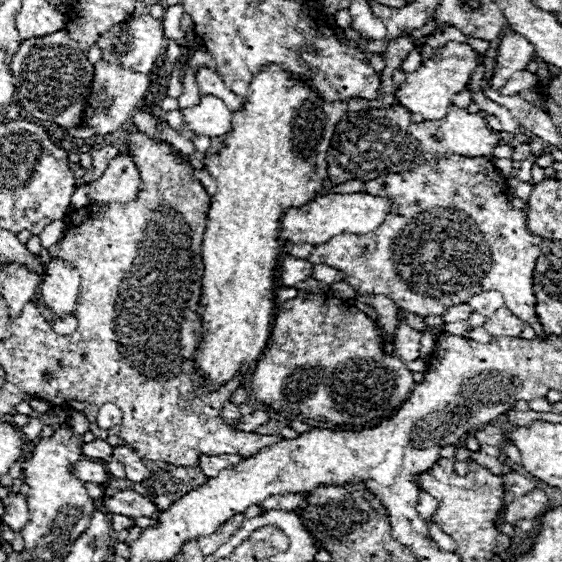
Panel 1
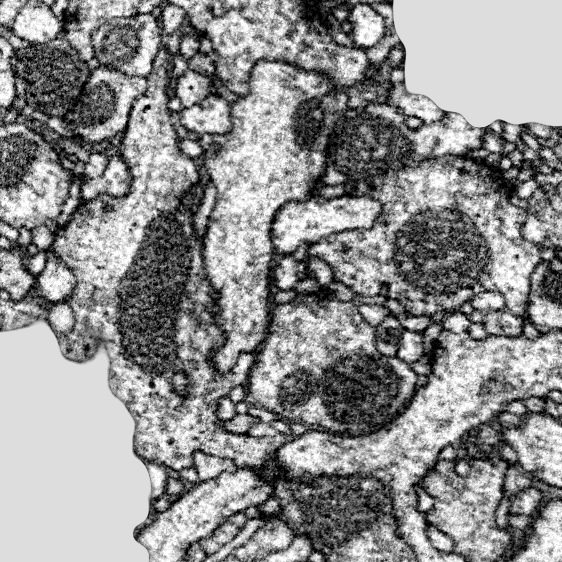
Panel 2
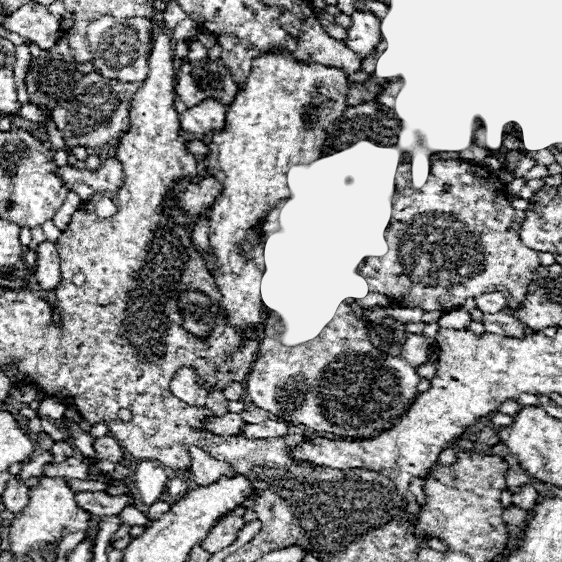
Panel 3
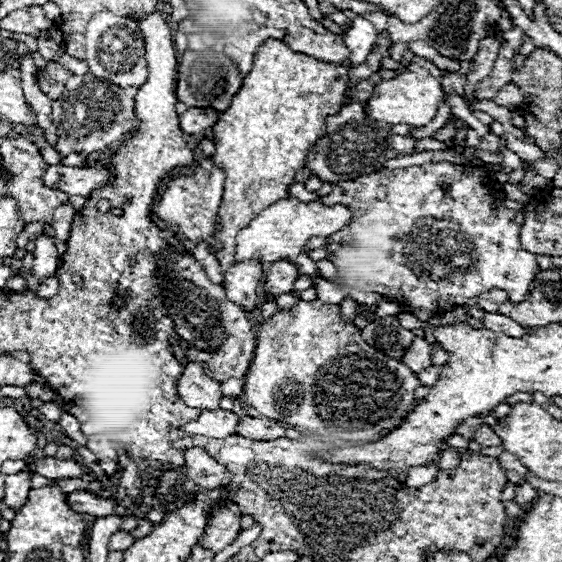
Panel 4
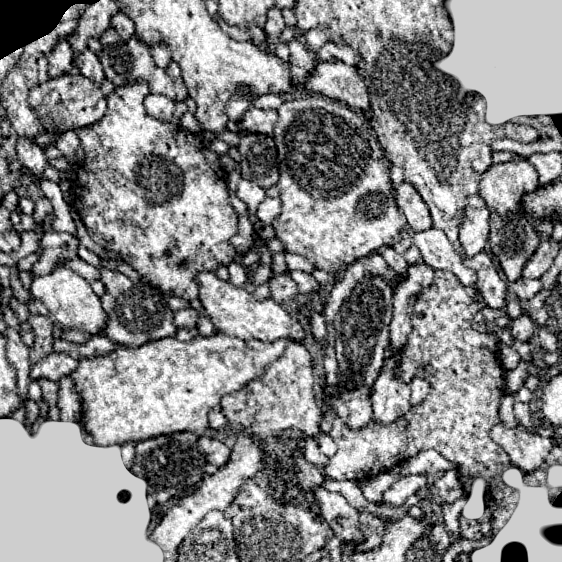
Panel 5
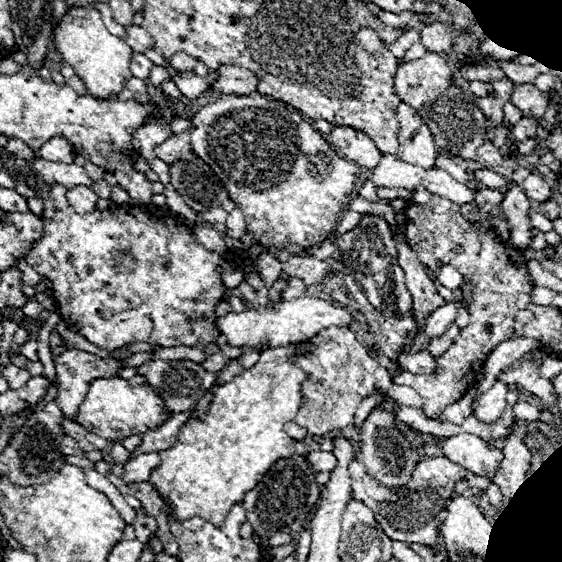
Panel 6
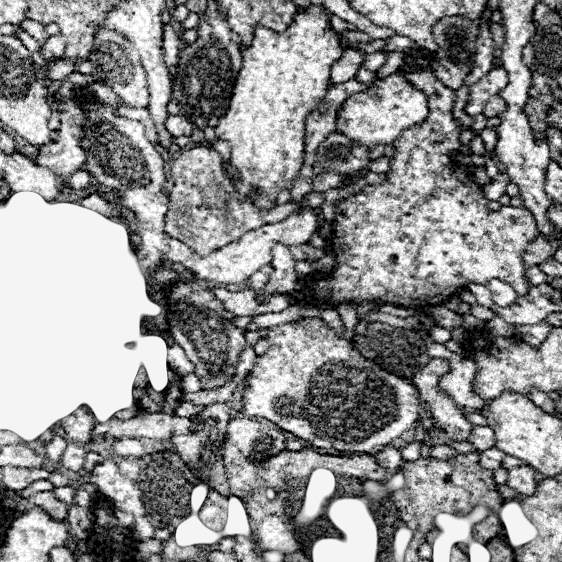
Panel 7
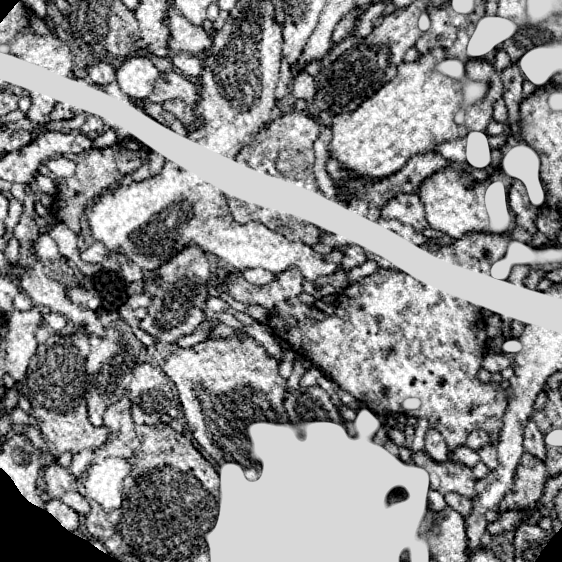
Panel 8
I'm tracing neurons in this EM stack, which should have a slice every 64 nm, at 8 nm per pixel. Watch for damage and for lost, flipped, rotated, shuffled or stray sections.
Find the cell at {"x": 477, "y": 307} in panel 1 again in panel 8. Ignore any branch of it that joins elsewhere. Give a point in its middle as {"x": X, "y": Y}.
{"x": 436, "y": 446}

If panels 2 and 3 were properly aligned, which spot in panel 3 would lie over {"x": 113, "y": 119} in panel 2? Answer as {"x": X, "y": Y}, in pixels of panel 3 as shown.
{"x": 113, "y": 119}

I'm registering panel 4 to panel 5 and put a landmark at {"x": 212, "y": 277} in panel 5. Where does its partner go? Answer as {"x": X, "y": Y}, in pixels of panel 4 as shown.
{"x": 327, "y": 230}

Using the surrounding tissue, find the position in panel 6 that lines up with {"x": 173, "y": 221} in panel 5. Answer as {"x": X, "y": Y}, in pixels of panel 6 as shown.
{"x": 158, "y": 287}

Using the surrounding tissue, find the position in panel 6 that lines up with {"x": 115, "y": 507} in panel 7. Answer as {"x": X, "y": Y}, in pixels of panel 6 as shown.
{"x": 513, "y": 123}

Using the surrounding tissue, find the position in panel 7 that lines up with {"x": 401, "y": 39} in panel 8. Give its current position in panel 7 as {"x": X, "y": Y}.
{"x": 219, "y": 32}

